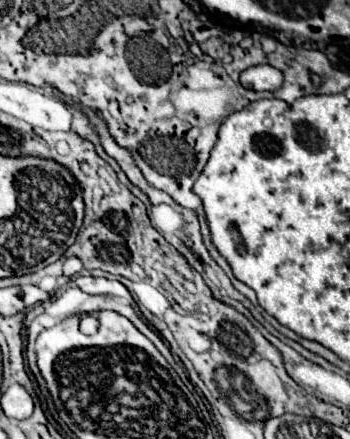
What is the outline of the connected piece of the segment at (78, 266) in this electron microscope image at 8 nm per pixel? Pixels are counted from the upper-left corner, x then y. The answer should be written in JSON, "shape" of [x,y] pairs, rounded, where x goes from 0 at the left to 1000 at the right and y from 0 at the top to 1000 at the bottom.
{"shape":[[[203,583],[203,588],[191,588],[191,592],[186,592],[186,606],[180,606],[180,624],[186,624],[191,633],[203,633],[203,629],[226,624],[231,615],[237,615],[237,601],[231,601],[231,592],[220,592],[214,583]]]}

